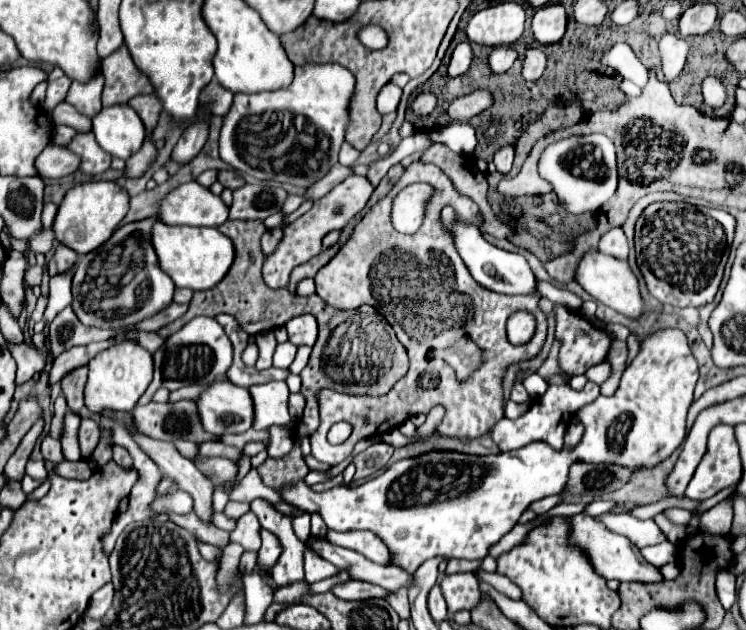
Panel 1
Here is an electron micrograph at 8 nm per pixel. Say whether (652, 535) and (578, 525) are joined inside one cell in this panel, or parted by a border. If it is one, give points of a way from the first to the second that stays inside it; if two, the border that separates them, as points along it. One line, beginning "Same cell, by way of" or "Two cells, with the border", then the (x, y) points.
Two cells, with the border (598, 517), (610, 529), (626, 536), (640, 549)

